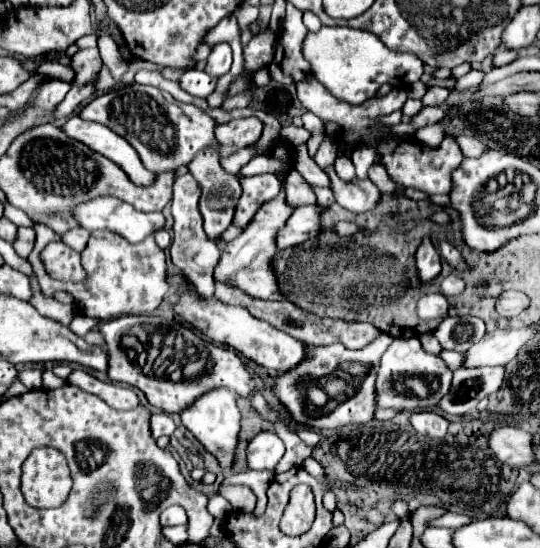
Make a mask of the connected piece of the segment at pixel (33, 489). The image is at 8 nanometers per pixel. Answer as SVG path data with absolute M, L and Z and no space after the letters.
M36 449L22 465L22 495L32 507L58 507L72 487L70 469L58 449Z

